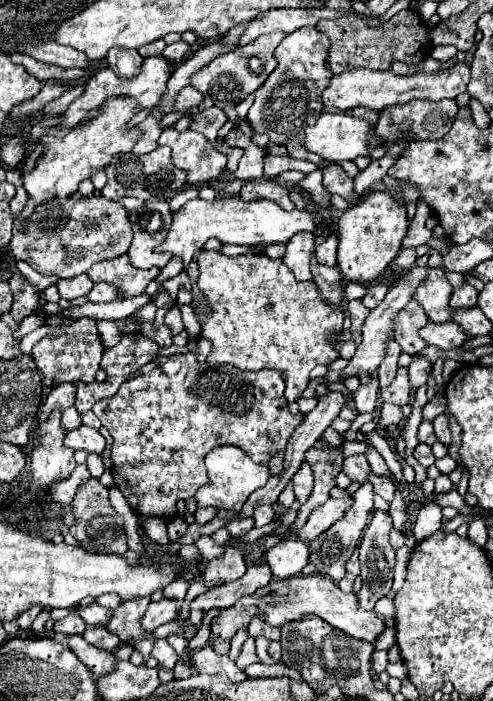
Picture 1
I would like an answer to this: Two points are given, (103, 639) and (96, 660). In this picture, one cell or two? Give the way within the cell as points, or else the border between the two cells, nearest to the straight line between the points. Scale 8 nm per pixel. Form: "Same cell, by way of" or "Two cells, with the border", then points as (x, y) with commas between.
Two cells, with the border (83, 635), (83, 638), (89, 644), (92, 644), (93, 646), (96, 646), (97, 648), (100, 648), (104, 651), (111, 651)

